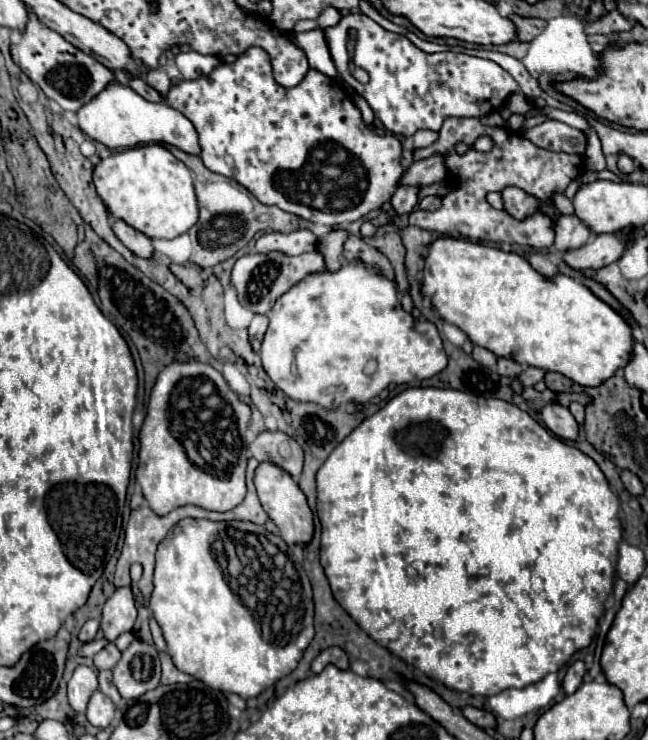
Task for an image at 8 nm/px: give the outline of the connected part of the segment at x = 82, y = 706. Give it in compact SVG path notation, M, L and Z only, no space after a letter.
M79 665L67 684L69 704L75 711L85 712L87 703L89 703L89 695L93 695L93 691L97 689L99 689L97 671L91 667Z

